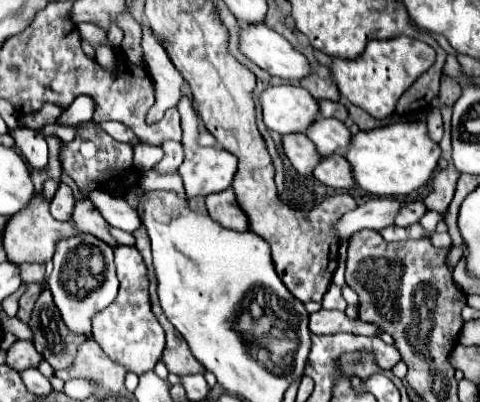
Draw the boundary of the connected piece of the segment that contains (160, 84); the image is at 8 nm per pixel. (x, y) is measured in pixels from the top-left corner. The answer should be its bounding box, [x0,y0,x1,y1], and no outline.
[143,29,185,124]

